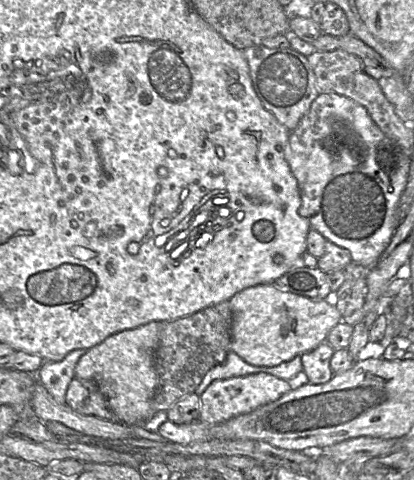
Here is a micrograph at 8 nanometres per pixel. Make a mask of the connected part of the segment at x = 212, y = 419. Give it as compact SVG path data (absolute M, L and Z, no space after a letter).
M255 373L213 381L200 396L201 413L199 420L209 425L226 422L239 415L250 413L257 408L274 402L292 390L286 380L268 373Z

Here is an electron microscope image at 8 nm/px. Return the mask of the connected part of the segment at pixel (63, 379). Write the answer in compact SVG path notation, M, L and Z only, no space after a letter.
M77 349L69 352L61 361L45 361L37 371L38 381L58 404L66 404L66 392L75 377L75 366L86 351L86 349Z

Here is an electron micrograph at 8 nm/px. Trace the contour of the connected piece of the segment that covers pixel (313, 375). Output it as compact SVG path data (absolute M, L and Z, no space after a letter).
M323 342L315 349L301 355L303 372L310 384L324 384L332 378L334 373L330 367L330 360L334 351L329 343Z

